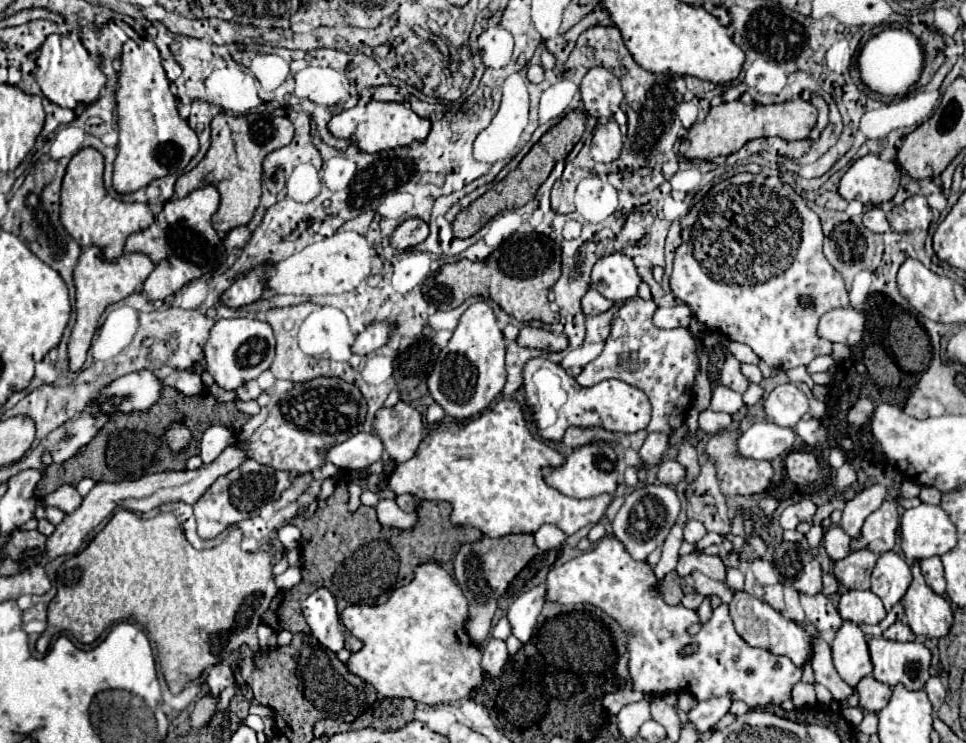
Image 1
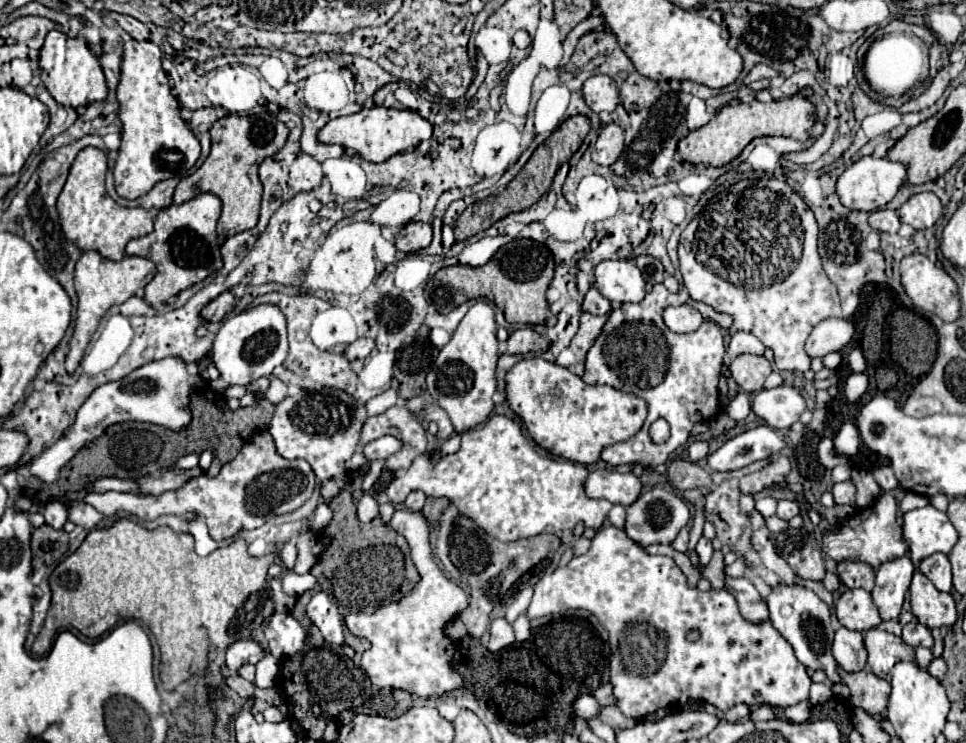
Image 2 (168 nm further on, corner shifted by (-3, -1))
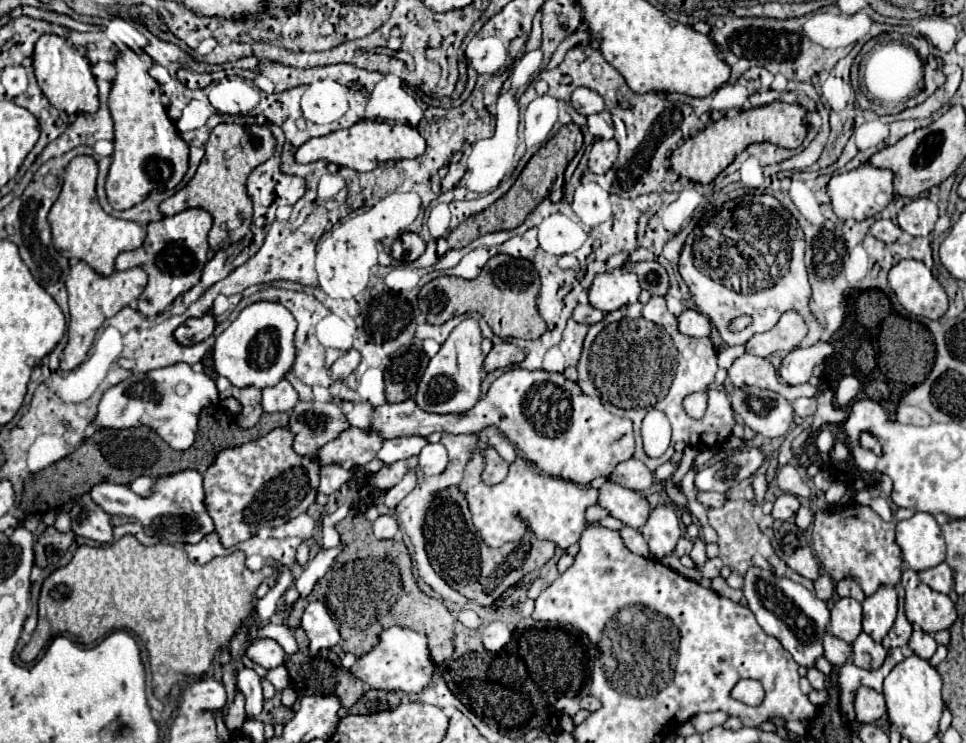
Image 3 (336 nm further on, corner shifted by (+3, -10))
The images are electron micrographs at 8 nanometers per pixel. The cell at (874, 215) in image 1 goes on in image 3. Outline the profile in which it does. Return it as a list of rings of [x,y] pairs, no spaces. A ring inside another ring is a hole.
[[[876,220],[876,222],[872,224],[872,228],[870,228],[870,234],[872,234],[874,238],[886,242],[886,244],[892,244],[892,242],[896,242],[896,240],[900,238],[902,230],[900,230],[900,226],[898,226],[896,222],[892,222],[892,220]]]

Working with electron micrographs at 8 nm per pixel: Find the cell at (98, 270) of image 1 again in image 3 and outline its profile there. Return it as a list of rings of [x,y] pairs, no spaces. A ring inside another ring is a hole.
[[[78,262],[70,268],[70,274],[66,278],[66,290],[68,290],[68,304],[70,304],[70,322],[68,322],[68,344],[64,348],[64,356],[60,360],[62,370],[74,370],[78,364],[82,364],[88,356],[88,350],[94,342],[96,330],[102,326],[102,322],[116,312],[120,312],[130,302],[138,300],[142,290],[146,288],[146,274],[140,268],[130,268],[124,272],[114,272],[110,276],[100,276],[94,272],[86,262]]]

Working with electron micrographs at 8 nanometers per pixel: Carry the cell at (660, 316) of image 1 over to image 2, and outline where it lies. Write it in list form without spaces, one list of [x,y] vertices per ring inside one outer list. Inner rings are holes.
[[[680,305],[680,307],[666,307],[662,313],[662,319],[666,327],[674,333],[692,333],[702,325],[702,315],[690,307],[690,305]]]

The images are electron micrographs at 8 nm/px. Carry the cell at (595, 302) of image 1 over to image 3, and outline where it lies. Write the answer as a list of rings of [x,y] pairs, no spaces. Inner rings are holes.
[[[586,304],[586,306],[576,306],[576,310],[574,310],[574,314],[572,314],[572,318],[574,318],[576,322],[586,324],[586,326],[592,326],[592,324],[600,322],[602,316],[604,316],[604,314],[602,314],[600,310],[596,310],[594,306],[590,306],[590,304]]]

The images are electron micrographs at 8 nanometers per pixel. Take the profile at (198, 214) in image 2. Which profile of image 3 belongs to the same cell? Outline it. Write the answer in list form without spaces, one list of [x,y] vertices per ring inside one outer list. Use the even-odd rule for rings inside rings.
[[[192,208],[184,210],[176,216],[162,218],[158,222],[148,224],[148,236],[144,244],[136,250],[122,252],[115,261],[115,270],[142,268],[148,274],[148,284],[138,298],[138,312],[146,318],[154,318],[162,314],[180,294],[196,286],[200,282],[202,268],[208,260],[208,230],[212,228],[212,216],[206,210]]]

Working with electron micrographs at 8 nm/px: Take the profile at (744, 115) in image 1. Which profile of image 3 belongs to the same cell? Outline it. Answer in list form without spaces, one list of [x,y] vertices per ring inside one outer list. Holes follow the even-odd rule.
[[[776,100],[776,102],[760,106],[760,108],[742,110],[732,118],[724,116],[724,118],[712,122],[702,132],[698,132],[696,136],[688,138],[682,146],[678,146],[670,156],[670,164],[678,176],[684,176],[684,178],[698,182],[698,184],[710,184],[728,164],[732,164],[732,160],[740,154],[740,150],[744,150],[744,146],[750,146],[752,142],[770,142],[780,148],[798,148],[802,144],[804,136],[806,136],[806,110],[800,104],[786,104],[786,102]]]

